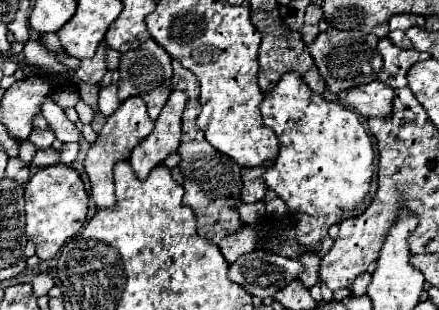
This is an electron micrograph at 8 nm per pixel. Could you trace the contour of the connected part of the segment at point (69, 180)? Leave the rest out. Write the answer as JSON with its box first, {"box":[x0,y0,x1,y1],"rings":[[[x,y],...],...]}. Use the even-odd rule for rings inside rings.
{"box":[24,166,88,260],"rings":[[[48,166],[40,168],[24,188],[26,198],[26,236],[36,244],[36,256],[40,260],[50,260],[60,250],[60,246],[74,236],[86,222],[88,196],[84,184],[76,170],[70,166]]]}

